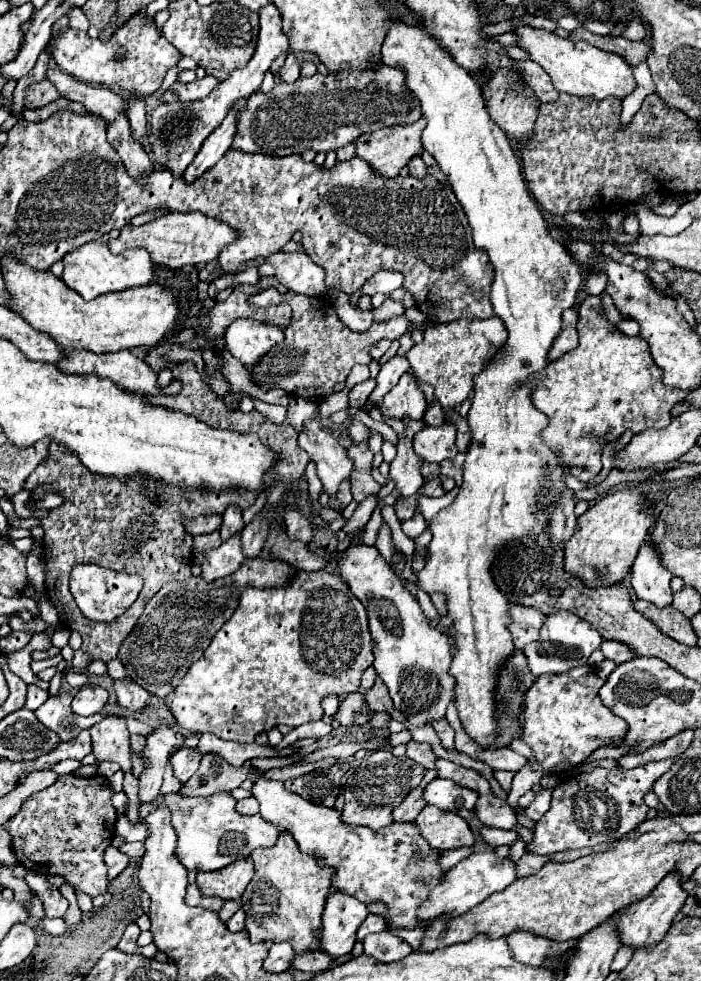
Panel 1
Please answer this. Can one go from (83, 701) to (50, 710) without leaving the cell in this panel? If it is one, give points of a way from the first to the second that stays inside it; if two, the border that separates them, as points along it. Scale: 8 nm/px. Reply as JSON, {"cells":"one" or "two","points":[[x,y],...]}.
{"cells":"two","points":[[73,694],[71,703],[71,709],[73,710],[73,713],[76,713],[78,716],[81,717],[90,717],[91,715],[102,713]]}

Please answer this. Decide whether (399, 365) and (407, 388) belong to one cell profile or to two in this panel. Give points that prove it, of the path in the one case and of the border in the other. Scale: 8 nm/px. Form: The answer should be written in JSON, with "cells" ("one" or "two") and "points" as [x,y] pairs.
{"cells":"two","points":[[377,406],[383,402],[385,395],[397,385],[401,375],[409,371]]}

